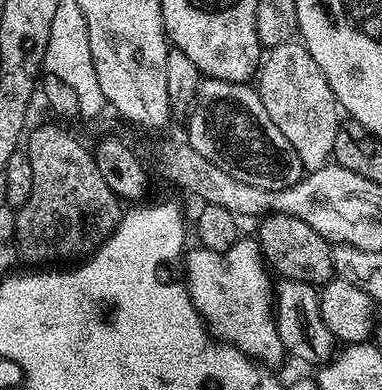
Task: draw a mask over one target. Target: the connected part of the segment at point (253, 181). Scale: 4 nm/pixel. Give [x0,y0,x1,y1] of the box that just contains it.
[185,79,305,190]

